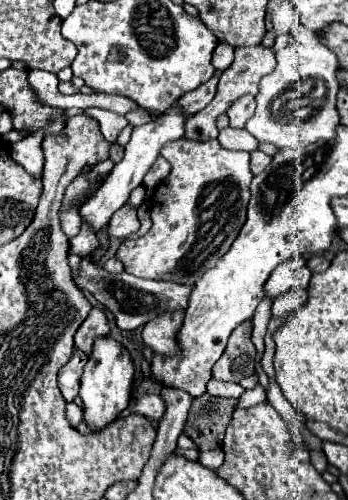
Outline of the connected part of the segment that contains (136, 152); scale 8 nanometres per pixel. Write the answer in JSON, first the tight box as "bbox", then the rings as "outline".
{"bbox":[80,108,186,232],"outline":[[[174,108],[170,114],[162,114],[158,120],[154,122],[148,122],[144,126],[136,126],[134,132],[132,132],[132,138],[130,142],[126,144],[126,152],[124,152],[124,158],[112,168],[112,172],[108,174],[108,178],[104,180],[104,184],[96,190],[96,194],[80,208],[80,216],[82,220],[92,228],[92,232],[98,232],[100,228],[108,226],[112,214],[126,204],[130,192],[142,184],[142,178],[144,174],[150,170],[150,166],[154,164],[154,160],[158,158],[160,154],[160,148],[162,144],[170,142],[170,140],[176,140],[176,138],[182,138],[182,124],[184,124],[186,116],[182,116],[182,112],[178,108]]]}

